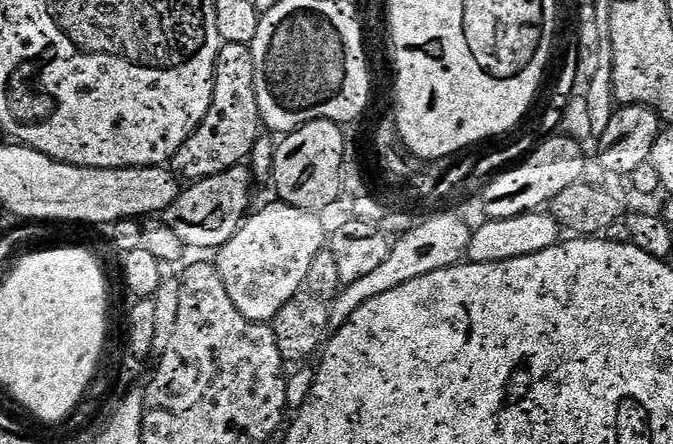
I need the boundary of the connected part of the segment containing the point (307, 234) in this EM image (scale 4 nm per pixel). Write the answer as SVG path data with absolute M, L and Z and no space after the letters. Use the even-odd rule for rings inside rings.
M275 202L257 215L251 213L237 235L219 249L218 267L239 312L247 320L271 323L291 299L303 289L304 279L311 277L311 267L320 251L326 248L324 224L315 212Z

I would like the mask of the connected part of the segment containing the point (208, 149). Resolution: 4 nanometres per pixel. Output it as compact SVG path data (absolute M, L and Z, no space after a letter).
M242 68L236 74L232 70L227 73L219 71L215 79L211 110L173 157L173 171L183 179L195 182L239 167L251 157L253 147L262 134L260 128L262 129L262 107L258 102L253 72L248 68Z

